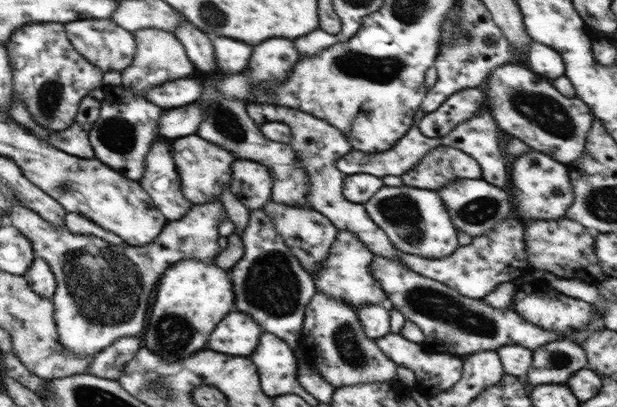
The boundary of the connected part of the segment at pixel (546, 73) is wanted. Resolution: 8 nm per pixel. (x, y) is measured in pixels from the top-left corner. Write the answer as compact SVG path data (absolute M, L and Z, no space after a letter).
M531 41L526 55L526 65L541 78L551 81L565 74L560 53L544 43Z

